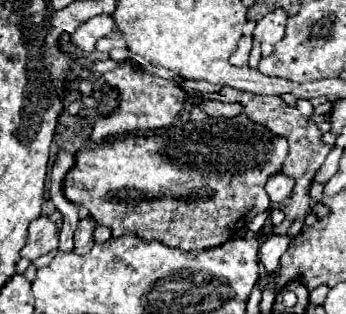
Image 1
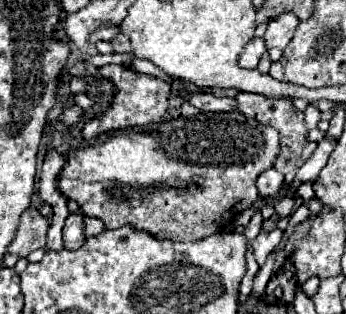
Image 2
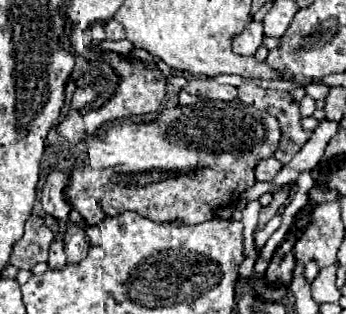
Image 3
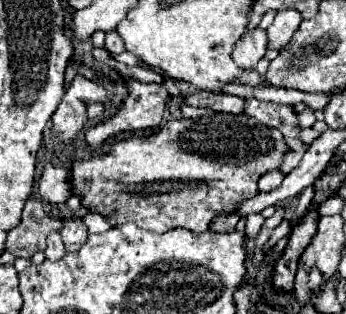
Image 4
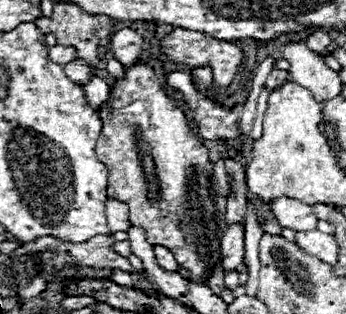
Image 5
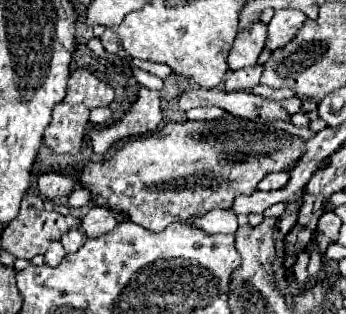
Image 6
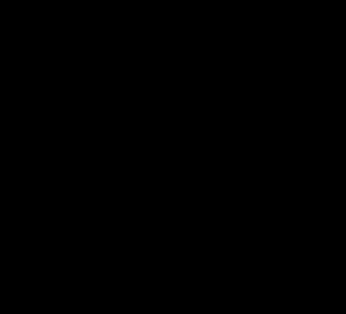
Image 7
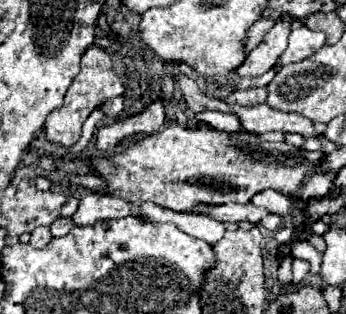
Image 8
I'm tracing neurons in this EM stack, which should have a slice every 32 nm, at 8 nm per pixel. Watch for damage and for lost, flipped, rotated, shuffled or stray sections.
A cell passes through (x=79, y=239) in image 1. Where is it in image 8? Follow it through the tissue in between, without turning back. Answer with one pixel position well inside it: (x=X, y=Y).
(x=61, y=227)

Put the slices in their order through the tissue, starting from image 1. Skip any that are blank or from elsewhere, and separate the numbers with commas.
1, 2, 3, 4, 5, 6, 8

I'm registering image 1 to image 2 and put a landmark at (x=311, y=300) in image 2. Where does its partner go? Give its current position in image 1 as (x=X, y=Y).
(x=322, y=305)

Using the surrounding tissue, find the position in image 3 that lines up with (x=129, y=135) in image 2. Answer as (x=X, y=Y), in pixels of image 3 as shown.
(x=127, y=123)

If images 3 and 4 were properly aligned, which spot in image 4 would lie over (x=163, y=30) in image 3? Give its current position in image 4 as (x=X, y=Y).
(x=165, y=42)

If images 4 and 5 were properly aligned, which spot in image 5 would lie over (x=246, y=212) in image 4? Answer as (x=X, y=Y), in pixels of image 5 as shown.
(x=130, y=238)

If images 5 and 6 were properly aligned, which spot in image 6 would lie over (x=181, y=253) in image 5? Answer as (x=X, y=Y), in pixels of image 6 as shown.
(x=269, y=164)

